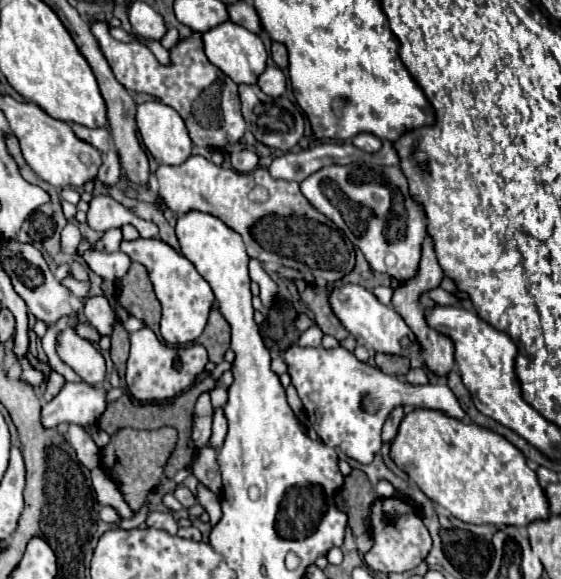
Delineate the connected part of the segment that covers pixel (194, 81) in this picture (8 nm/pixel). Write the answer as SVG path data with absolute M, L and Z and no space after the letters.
M95 21L91 25L93 35L99 41L99 47L105 55L105 59L111 65L113 75L117 81L127 89L135 93L147 93L161 103L173 107L185 121L189 129L189 137L197 147L229 147L241 141L245 133L245 121L241 117L241 101L237 95L237 85L215 65L209 63L209 59L203 53L201 33L193 33L189 39L177 43L171 49L171 67L163 67L155 55L145 47L143 43L131 41L123 43L111 37L107 23Z

